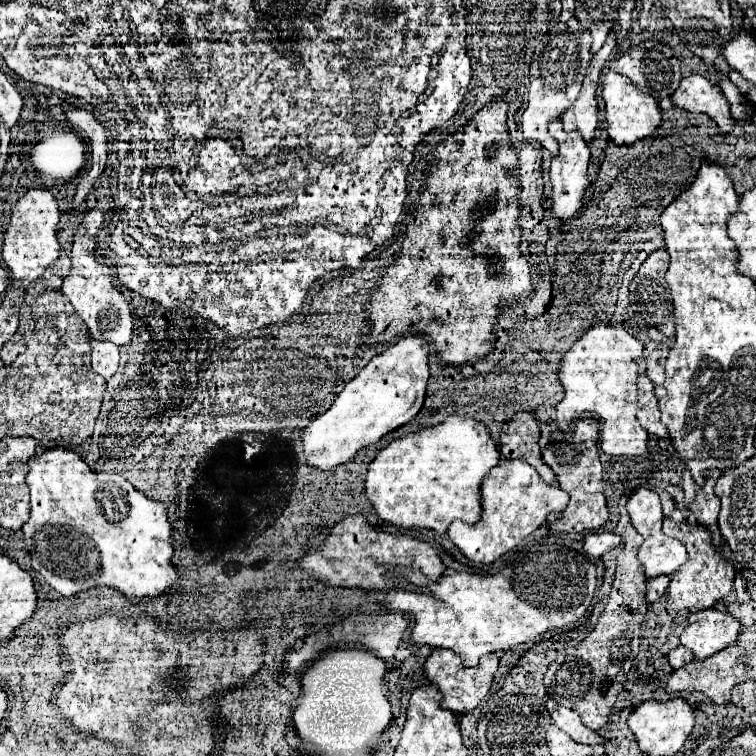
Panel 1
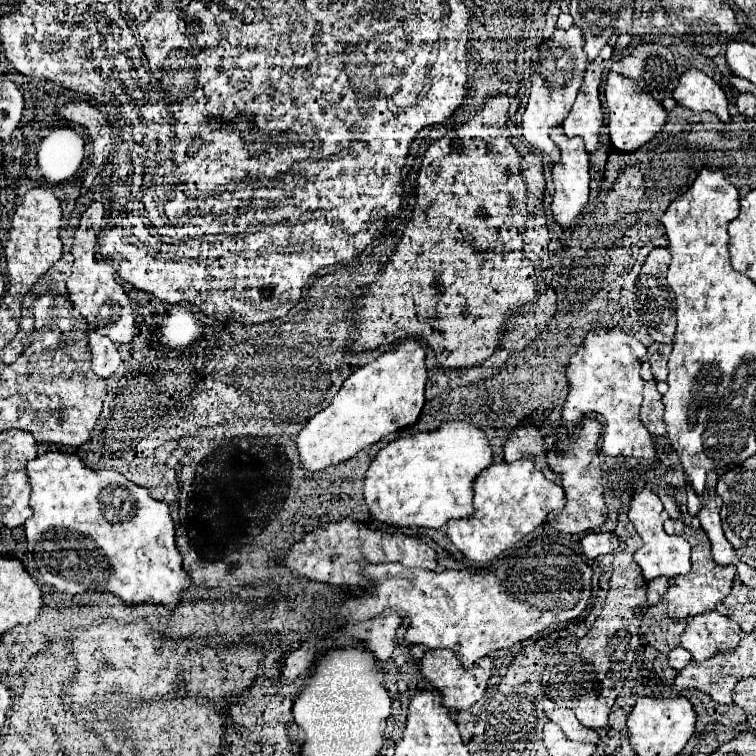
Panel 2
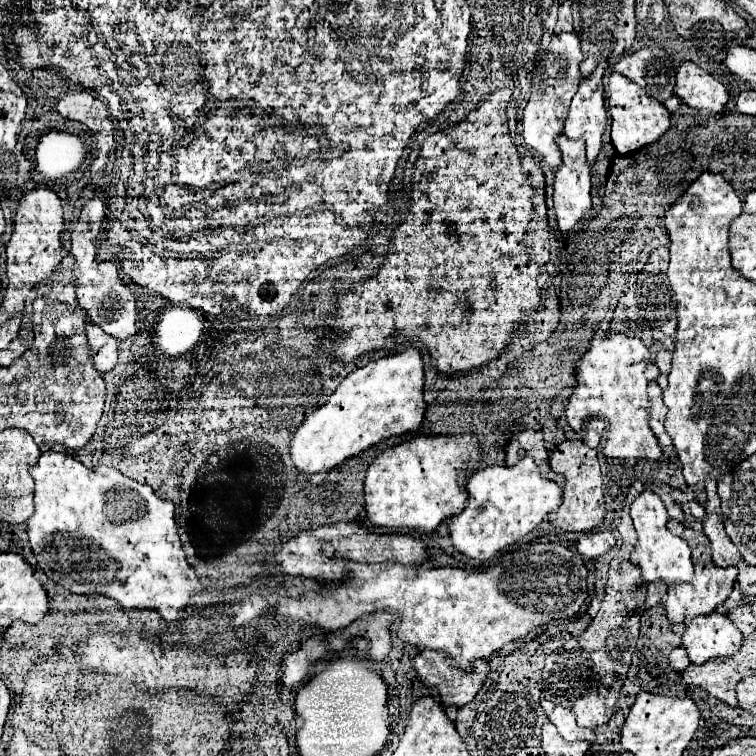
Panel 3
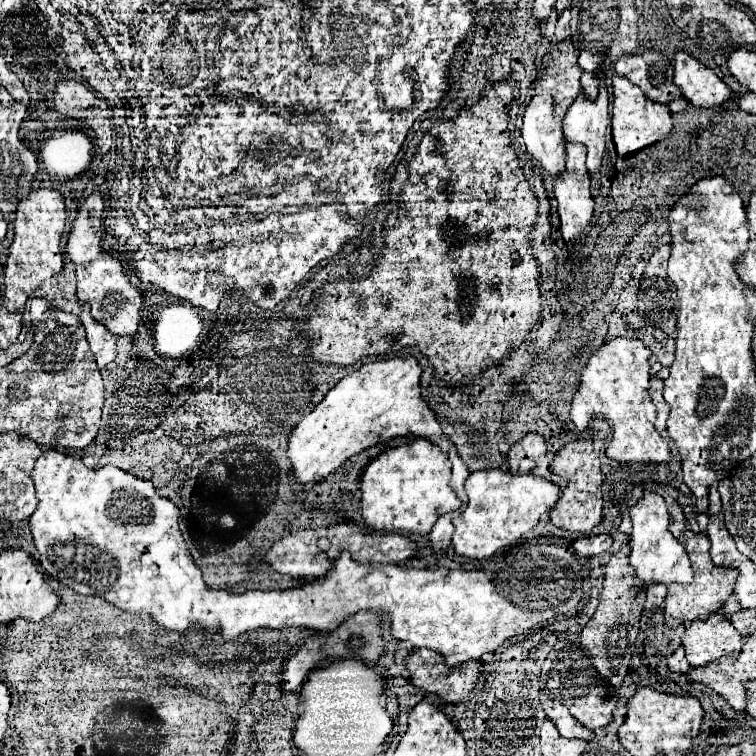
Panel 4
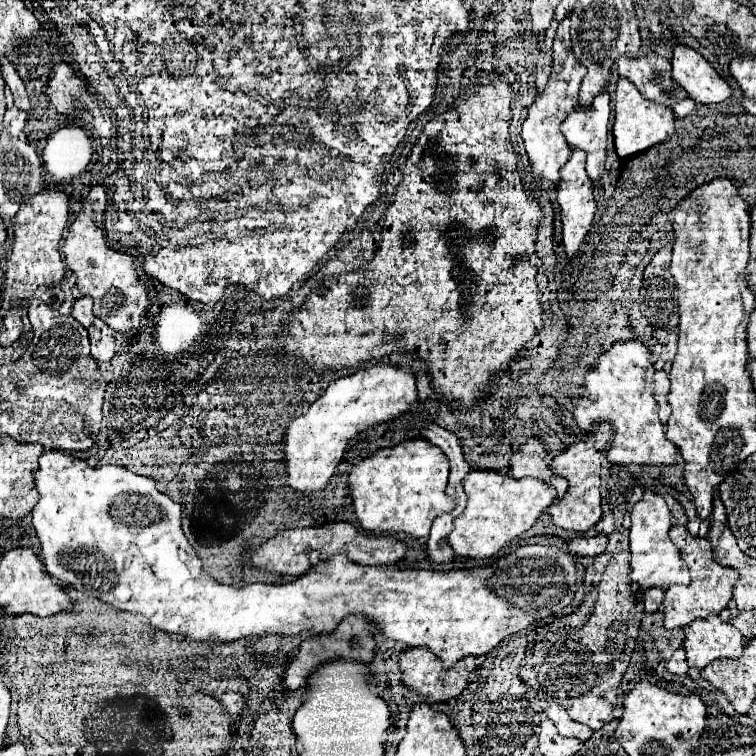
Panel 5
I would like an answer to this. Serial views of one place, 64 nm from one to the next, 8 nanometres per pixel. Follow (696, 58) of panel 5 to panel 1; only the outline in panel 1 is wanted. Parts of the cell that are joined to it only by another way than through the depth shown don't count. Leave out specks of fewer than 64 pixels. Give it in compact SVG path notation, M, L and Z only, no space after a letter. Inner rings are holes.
M692 74L684 78L676 88L676 92L672 94L672 102L674 106L684 108L688 112L708 114L720 126L722 134L726 134L726 130L732 132L734 120L730 116L730 104L724 98L722 90L710 84L704 76Z

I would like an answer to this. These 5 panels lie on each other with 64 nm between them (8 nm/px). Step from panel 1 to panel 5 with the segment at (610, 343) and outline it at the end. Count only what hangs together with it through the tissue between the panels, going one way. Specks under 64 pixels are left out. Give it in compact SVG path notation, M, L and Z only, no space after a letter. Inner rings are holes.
M638 340L614 342L606 352L598 356L594 366L584 376L582 392L574 406L574 419L583 431L591 431L598 420L612 424L614 436L606 450L606 460L614 464L628 464L630 470L652 464L678 462L678 448L666 438L665 425L658 420L658 404L652 396L654 366L650 356L650 350Z

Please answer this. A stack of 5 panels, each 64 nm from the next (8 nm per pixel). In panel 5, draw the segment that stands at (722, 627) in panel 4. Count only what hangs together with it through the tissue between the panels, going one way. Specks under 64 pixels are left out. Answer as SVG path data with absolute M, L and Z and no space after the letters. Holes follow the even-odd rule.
M712 614L686 626L684 650L688 664L702 670L722 656L732 660L740 658L744 652L744 636L730 622L722 622L720 616Z

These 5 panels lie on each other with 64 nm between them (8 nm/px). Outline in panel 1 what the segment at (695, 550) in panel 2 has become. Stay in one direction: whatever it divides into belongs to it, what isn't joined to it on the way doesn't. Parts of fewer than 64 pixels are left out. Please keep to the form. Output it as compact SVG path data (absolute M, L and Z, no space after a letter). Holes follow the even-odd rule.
M664 518L664 534L676 536L688 550L688 562L684 568L678 568L672 574L672 580L668 584L668 612L672 616L688 616L694 612L700 612L704 608L710 608L716 604L716 600L728 596L732 592L732 582L736 576L734 564L724 560L718 550L714 548L712 534L702 524L688 524L688 522L674 522L672 518Z

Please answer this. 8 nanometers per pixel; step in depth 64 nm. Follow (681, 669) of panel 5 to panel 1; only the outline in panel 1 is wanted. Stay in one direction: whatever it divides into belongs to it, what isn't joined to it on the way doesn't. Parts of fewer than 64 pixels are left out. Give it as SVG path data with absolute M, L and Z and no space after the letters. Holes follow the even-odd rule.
M678 646L678 648L674 648L674 650L668 654L668 662L670 662L672 668L680 668L680 666L692 662L692 660L694 660L692 652L690 652L688 648L684 648L684 646Z

